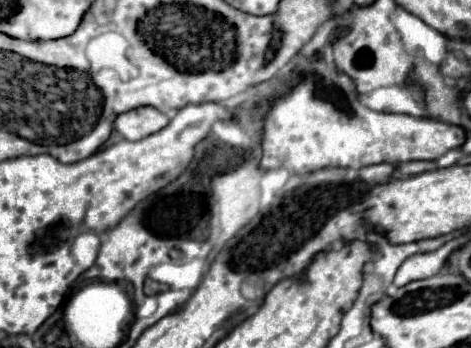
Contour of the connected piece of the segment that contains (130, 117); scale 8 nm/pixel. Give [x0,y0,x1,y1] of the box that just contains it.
[115,107,169,141]

